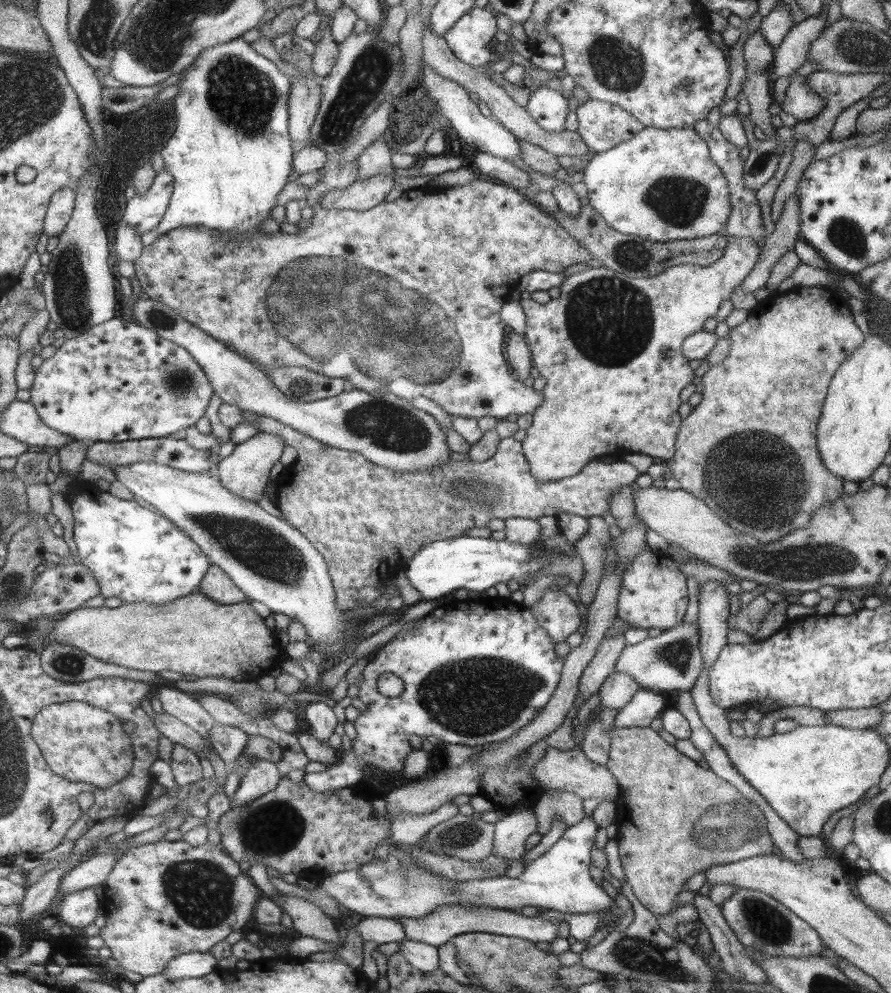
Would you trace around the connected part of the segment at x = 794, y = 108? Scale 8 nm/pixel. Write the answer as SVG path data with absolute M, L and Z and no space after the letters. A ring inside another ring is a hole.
M796 70L786 79L789 84L780 108L797 121L809 120L821 110L824 99L808 88L804 79L806 76L797 75L795 72Z

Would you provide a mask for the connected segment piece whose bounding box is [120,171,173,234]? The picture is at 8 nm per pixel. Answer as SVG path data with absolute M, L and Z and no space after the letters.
M165 171L159 172L153 178L150 188L126 201L125 212L120 223L127 224L139 234L155 228L167 211L172 189L171 174Z

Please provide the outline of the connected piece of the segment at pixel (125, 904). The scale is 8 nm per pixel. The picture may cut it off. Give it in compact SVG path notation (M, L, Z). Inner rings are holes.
M160 839L157 842L144 843L139 846L130 847L115 861L112 866L109 876L102 882L103 900L100 904L104 910L102 919L105 920L103 928L100 928L98 934L99 938L103 939L103 944L111 951L111 958L125 970L137 972L141 976L151 976L160 973L166 967L166 964L171 958L175 956L188 953L188 952L208 952L209 948L218 942L221 942L225 937L237 930L241 930L254 911L256 902L263 897L263 890L261 884L254 882L245 872L241 872L239 865L222 849L222 846L210 845L207 841L206 844L201 846L188 845L182 839L178 841L165 841Z

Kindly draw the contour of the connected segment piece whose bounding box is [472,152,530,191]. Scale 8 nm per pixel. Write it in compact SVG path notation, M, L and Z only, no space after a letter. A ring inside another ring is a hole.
M478 152L472 162L472 168L477 173L484 174L501 181L501 184L512 187L515 190L525 190L529 185L530 177L512 162L498 156Z

